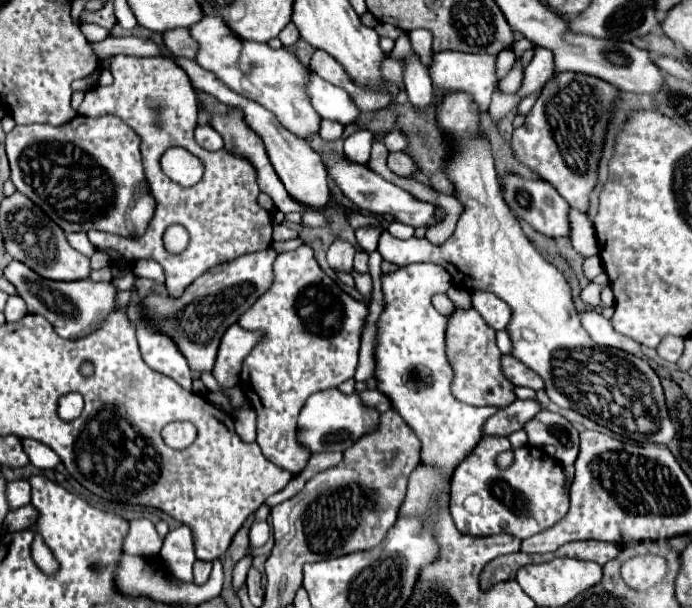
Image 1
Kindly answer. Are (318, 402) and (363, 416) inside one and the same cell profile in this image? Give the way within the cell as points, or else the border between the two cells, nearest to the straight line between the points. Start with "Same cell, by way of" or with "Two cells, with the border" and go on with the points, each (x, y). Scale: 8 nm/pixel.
Same cell, by way of (348, 408)

